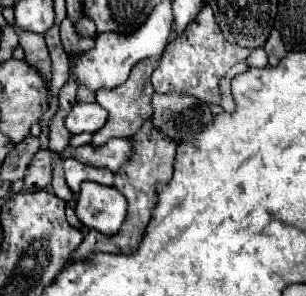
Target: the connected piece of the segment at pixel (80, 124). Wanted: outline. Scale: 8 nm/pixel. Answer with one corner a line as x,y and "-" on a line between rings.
75,103
69,115
65,117
65,127
71,135
77,133
95,133
107,121
107,111
97,103

